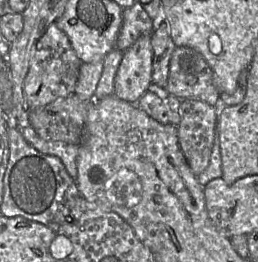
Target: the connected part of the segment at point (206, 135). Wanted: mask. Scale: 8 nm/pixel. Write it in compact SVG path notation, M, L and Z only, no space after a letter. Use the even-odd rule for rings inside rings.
M183 99L180 105L180 122L177 136L180 149L193 174L198 176L208 166L217 132L219 107L194 99Z

